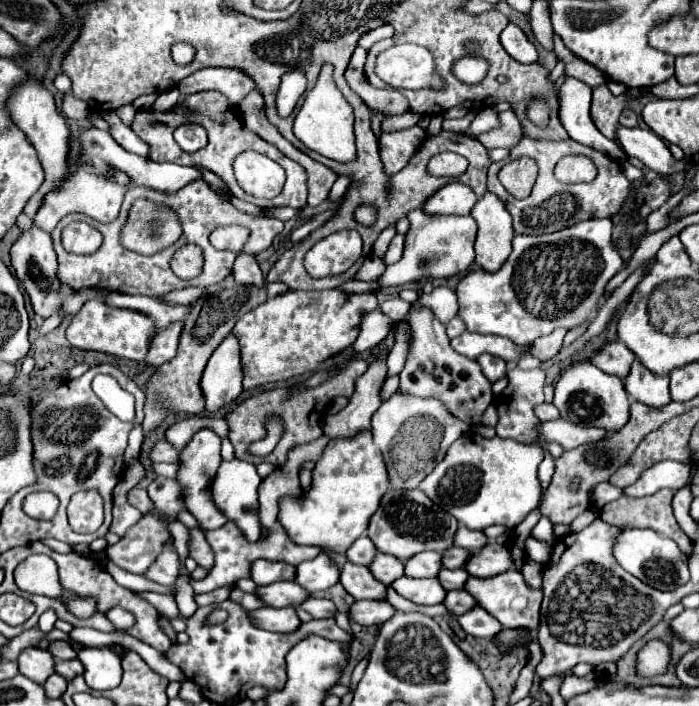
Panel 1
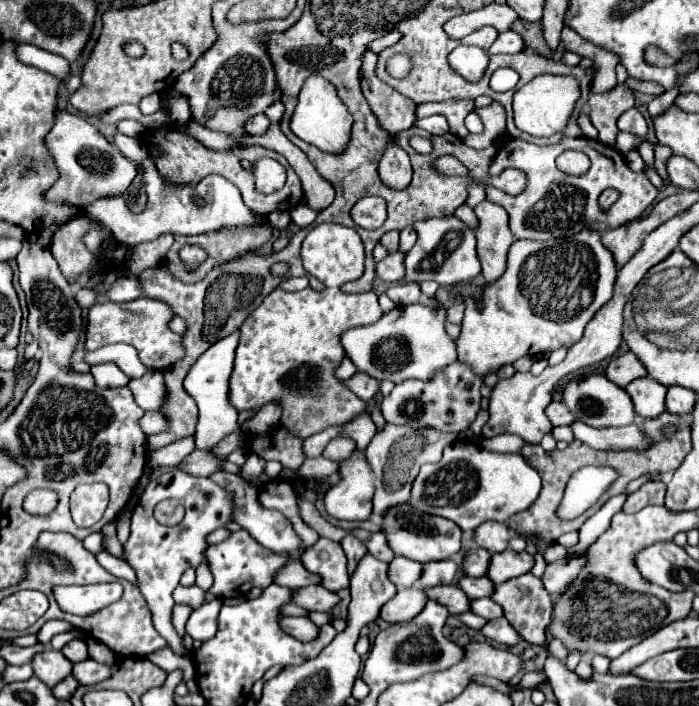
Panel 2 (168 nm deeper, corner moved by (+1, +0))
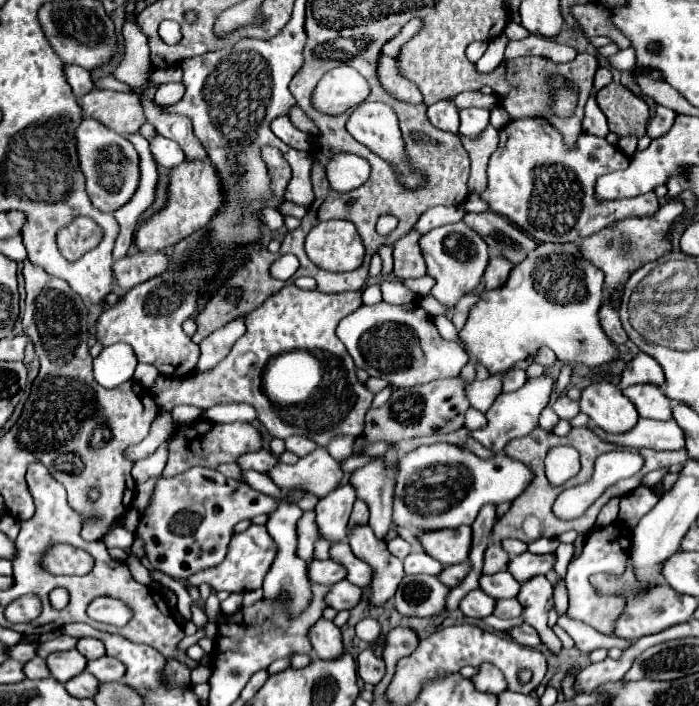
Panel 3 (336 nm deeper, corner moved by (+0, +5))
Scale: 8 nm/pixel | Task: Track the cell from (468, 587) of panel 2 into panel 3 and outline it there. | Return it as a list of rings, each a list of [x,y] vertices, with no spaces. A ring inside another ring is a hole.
[[[504,570],[504,572],[492,574],[492,576],[482,574],[480,576],[480,588],[486,590],[488,596],[502,600],[502,598],[514,598],[516,592],[520,590],[520,582],[516,582],[514,576],[508,570]]]

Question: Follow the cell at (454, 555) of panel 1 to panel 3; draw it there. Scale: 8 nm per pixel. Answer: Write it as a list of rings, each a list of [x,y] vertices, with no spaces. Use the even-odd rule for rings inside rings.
[[[490,544],[486,554],[484,554],[484,574],[496,574],[502,568],[506,568],[508,562],[508,554],[500,544]]]

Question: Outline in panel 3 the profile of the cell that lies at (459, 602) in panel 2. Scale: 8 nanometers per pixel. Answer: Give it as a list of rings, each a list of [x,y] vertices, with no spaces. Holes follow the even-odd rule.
[[[476,588],[468,592],[468,596],[460,602],[460,610],[464,612],[464,616],[470,618],[486,618],[494,612],[494,598],[490,598],[480,588]]]

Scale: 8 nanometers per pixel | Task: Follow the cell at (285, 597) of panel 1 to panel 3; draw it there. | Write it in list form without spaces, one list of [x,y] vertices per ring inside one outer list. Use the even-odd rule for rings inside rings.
[[[342,580],[332,586],[332,590],[326,596],[326,602],[336,610],[352,610],[360,602],[360,598],[362,598],[362,588],[350,584],[348,580]]]

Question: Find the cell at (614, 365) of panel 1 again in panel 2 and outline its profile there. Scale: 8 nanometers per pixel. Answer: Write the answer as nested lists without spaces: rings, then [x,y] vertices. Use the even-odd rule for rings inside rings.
[[[627,351],[627,353],[623,353],[623,355],[619,355],[619,357],[615,357],[615,359],[609,361],[609,365],[607,365],[607,369],[605,369],[605,375],[607,375],[615,385],[627,387],[633,379],[645,377],[647,371],[645,371],[645,367],[641,365],[641,361],[639,361],[631,351]]]

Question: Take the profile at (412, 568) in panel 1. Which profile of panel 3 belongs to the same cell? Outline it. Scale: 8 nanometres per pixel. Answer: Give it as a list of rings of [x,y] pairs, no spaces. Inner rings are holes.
[[[462,562],[462,564],[452,564],[452,566],[446,566],[442,570],[442,574],[438,574],[438,580],[450,588],[458,586],[470,572],[470,562]]]

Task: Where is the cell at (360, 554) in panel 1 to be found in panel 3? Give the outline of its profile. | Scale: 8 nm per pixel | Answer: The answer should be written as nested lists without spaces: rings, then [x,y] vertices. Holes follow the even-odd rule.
[[[394,538],[394,540],[388,542],[388,550],[390,550],[390,554],[394,554],[396,558],[404,560],[404,558],[412,552],[412,546],[410,546],[406,540],[402,540],[402,538]]]

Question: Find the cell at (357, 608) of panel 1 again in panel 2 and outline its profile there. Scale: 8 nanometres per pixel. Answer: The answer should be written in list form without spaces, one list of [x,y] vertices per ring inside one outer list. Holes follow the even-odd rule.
[[[409,587],[401,589],[385,607],[381,607],[381,619],[387,623],[405,623],[407,619],[413,619],[427,603],[427,597],[421,589]]]

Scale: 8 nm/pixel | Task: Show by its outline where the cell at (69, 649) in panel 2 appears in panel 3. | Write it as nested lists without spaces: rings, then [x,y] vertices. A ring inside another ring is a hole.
[[[80,638],[78,646],[76,646],[88,660],[96,660],[96,658],[102,658],[106,654],[106,648],[102,646],[100,640],[94,640],[94,638]],[[102,654],[102,656],[98,656]]]

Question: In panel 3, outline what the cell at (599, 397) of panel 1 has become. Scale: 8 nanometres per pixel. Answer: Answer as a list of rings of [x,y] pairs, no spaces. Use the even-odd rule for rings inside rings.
[[[608,382],[588,386],[582,392],[580,408],[594,420],[598,428],[610,434],[624,434],[638,422],[634,404],[614,384]]]

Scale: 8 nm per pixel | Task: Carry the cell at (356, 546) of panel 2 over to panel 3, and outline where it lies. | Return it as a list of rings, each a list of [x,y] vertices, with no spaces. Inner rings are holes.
[[[360,498],[354,502],[354,510],[352,510],[348,526],[354,528],[358,524],[368,524],[368,504],[364,500],[360,500]]]

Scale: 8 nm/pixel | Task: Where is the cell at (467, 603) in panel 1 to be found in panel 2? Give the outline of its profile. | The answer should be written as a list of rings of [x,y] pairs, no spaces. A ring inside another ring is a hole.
[[[481,597],[481,599],[471,599],[471,613],[481,615],[485,619],[497,619],[503,615],[503,609],[489,597]]]

